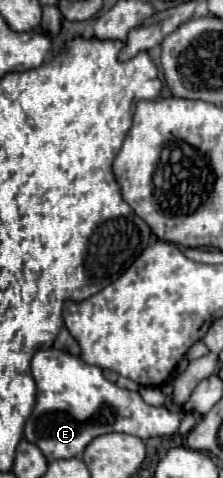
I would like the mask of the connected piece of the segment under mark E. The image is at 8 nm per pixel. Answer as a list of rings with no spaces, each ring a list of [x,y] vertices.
[[[56,348],[40,350],[34,354],[32,376],[38,392],[36,406],[24,426],[24,438],[38,446],[48,462],[78,456],[96,436],[108,432],[126,432],[148,440],[156,436],[172,436],[180,424],[176,410],[146,404],[138,392],[130,392],[108,382],[98,366],[90,366],[82,358],[70,356],[68,352]]]

